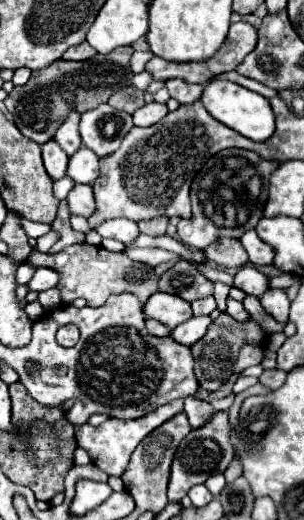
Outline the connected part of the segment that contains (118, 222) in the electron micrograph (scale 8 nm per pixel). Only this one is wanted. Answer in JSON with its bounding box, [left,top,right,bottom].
[97,218,139,246]

